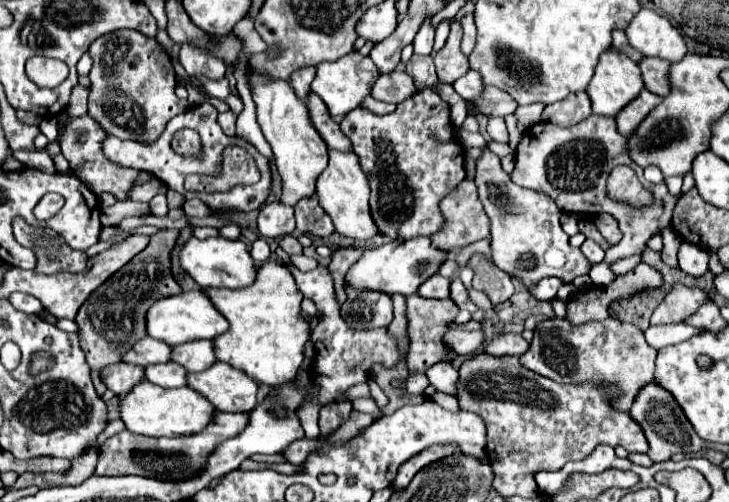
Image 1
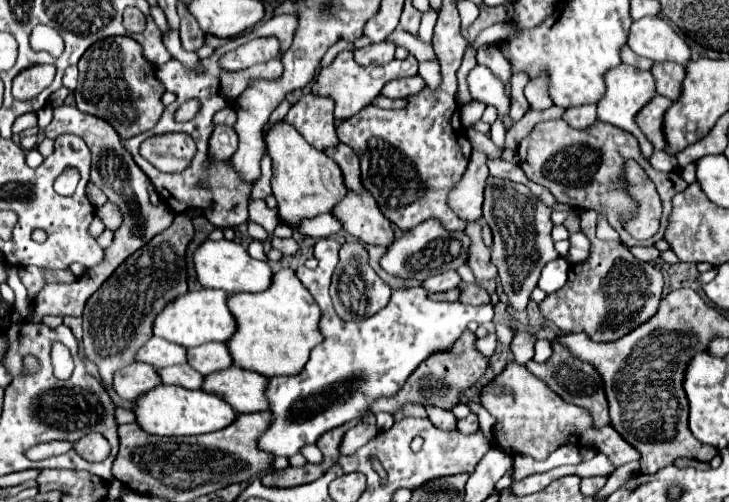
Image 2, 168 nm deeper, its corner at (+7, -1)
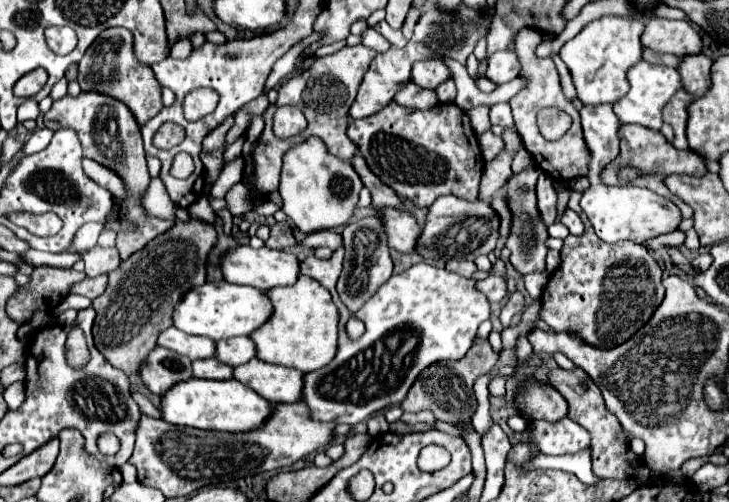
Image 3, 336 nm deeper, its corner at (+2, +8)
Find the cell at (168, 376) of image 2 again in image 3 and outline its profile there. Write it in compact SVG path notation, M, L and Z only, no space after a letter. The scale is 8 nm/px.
M217 359L193 361L193 377L201 377L201 379L231 379L233 377L233 367L217 361Z

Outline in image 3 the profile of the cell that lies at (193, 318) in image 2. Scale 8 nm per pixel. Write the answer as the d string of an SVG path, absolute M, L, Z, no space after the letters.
M227 281L205 283L197 289L191 289L175 307L173 325L185 333L203 335L213 341L231 339L239 335L251 335L257 327L261 327L269 315L273 313L273 305L265 293L247 285L233 285Z

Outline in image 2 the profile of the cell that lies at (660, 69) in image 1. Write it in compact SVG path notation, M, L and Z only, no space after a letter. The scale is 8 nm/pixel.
M656 62L650 72L656 80L656 92L660 96L672 98L672 102L674 102L674 98L680 96L680 82L686 72L684 66L676 64L676 62Z

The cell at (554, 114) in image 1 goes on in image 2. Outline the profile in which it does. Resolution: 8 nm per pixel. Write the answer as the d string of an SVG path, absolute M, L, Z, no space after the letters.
M582 104L582 106L570 106L566 108L564 122L568 122L572 128L584 128L584 126L592 126L592 122L596 122L596 106L594 104Z

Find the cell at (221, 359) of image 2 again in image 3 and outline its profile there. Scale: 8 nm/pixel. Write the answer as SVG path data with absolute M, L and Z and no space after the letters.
M233 337L233 341L219 341L217 343L217 359L225 361L225 365L243 365L257 357L255 343L251 337Z

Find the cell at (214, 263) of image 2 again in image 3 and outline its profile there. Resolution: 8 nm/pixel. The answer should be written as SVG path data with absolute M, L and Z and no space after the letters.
M239 245L231 249L223 259L221 259L221 271L229 283L241 283L241 285L251 285L259 291L269 291L273 287L281 285L293 285L299 277L299 259L291 251L275 251L275 249L253 249L249 245Z

